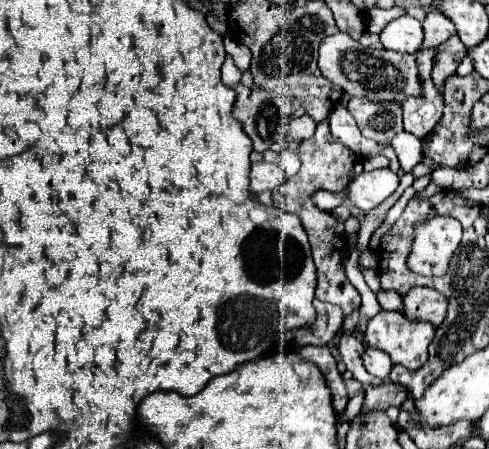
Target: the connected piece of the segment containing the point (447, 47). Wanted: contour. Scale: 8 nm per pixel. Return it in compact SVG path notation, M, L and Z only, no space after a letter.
M458 36L448 38L448 42L442 42L436 48L436 64L432 70L432 82L436 88L442 90L444 80L456 72L460 60L464 56L466 56L466 46L460 42Z

